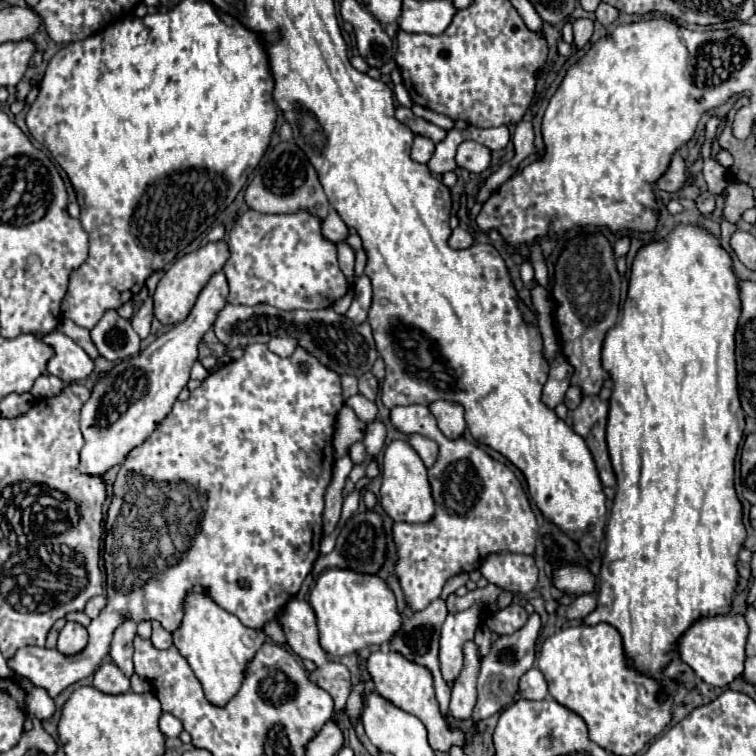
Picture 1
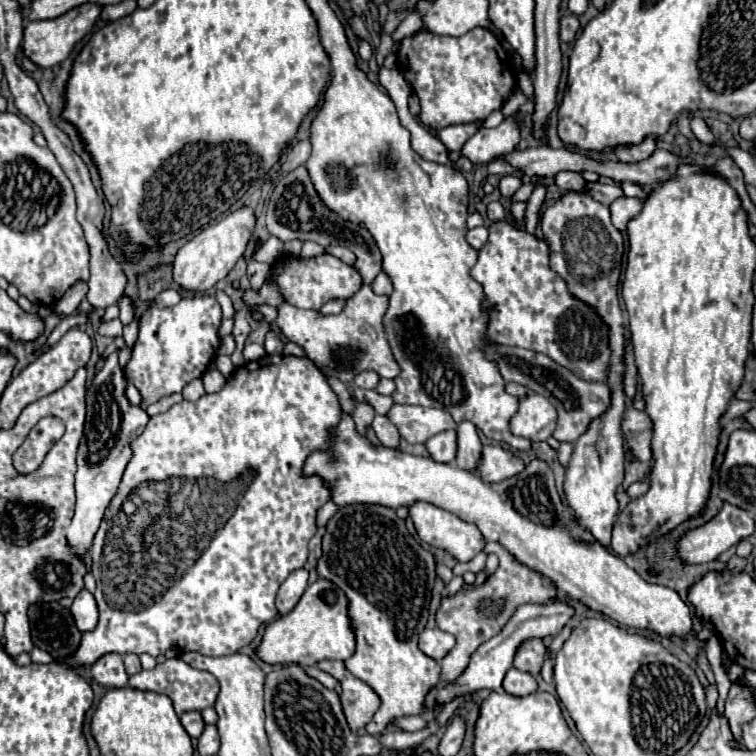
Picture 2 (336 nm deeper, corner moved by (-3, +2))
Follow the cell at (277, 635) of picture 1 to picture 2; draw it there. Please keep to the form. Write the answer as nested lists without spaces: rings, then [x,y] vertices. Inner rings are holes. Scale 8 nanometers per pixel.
[[[326,659],[326,661],[318,661],[316,667],[330,673],[332,677],[336,677],[340,681],[340,685],[342,685],[340,701],[342,701],[342,709],[344,709],[344,715],[346,715],[346,721],[348,721],[352,733],[366,727],[366,723],[372,719],[372,715],[380,707],[378,695],[364,681],[354,677],[342,661]]]

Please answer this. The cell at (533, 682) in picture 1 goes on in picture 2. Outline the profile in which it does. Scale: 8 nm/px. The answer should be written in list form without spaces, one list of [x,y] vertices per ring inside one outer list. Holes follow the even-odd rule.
[[[510,669],[504,677],[504,689],[506,693],[510,695],[516,695],[516,697],[524,697],[524,695],[530,695],[534,691],[538,691],[538,683],[536,679],[526,673],[526,671],[518,671],[518,669]]]

